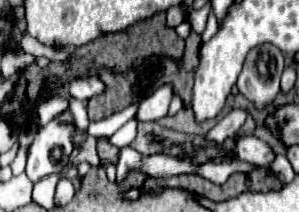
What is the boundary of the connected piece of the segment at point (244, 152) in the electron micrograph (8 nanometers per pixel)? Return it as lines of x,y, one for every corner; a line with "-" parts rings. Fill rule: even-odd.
256,136
238,138
234,152
236,152
236,158
246,160
254,166
262,166
262,168
266,168
274,160
274,152
270,150
270,146

